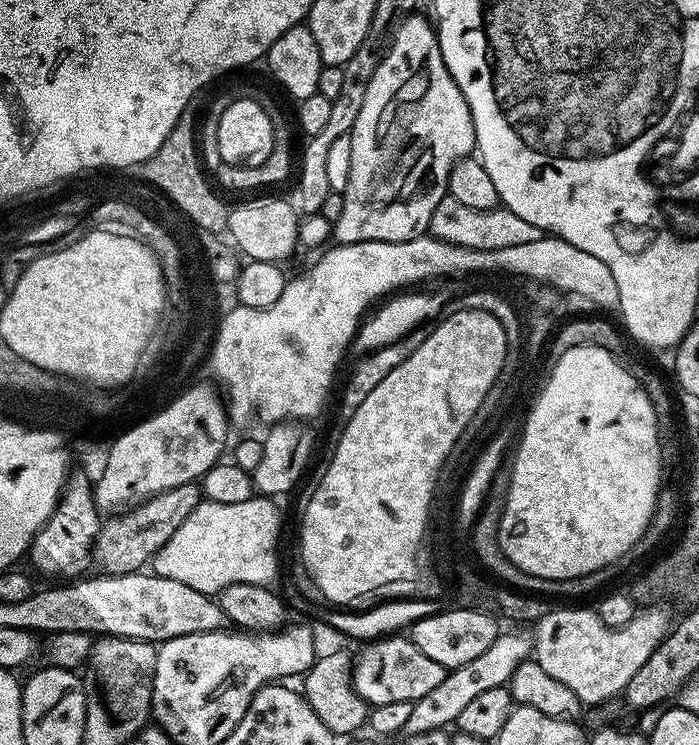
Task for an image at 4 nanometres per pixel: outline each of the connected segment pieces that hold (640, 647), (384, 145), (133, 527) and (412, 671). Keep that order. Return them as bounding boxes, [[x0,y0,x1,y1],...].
[[534,606,670,705],[334,23,476,244],[92,483,201,576],[352,634,446,706]]

